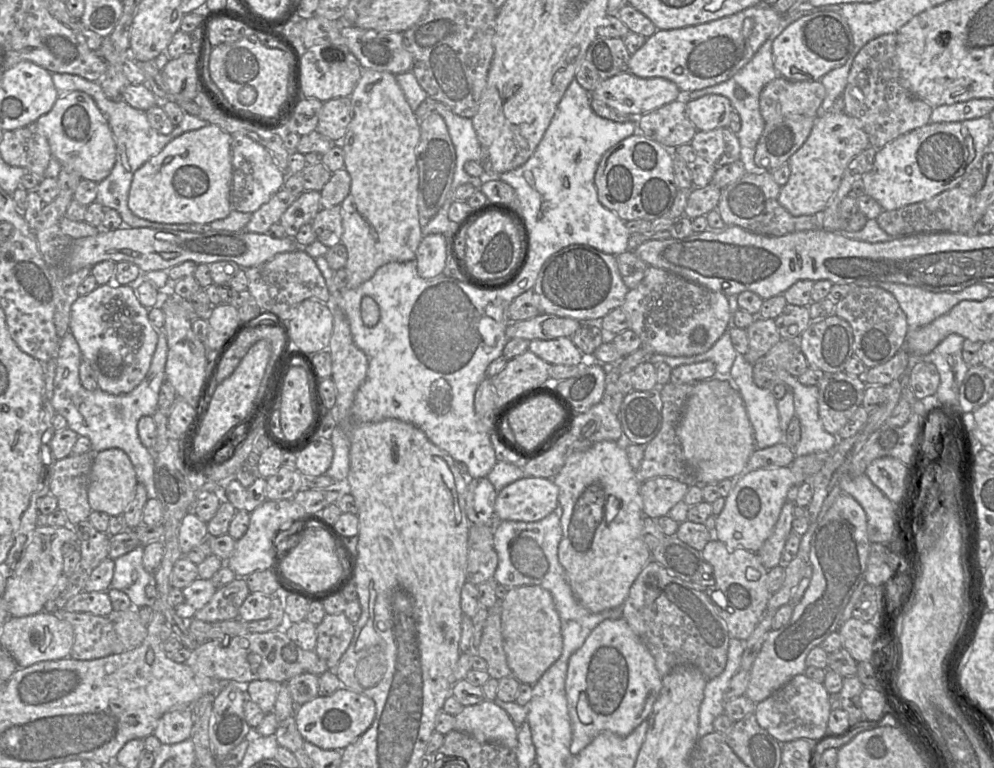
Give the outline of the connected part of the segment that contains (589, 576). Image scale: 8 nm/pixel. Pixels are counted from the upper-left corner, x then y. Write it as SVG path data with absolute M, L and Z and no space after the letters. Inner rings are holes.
M601 441L573 455L553 481L559 487L559 504L562 506L562 539L558 546L558 559L575 598L592 613L622 606L630 587L652 560L652 552L642 537L644 518L647 517L640 496L642 483L629 463L624 441Z

